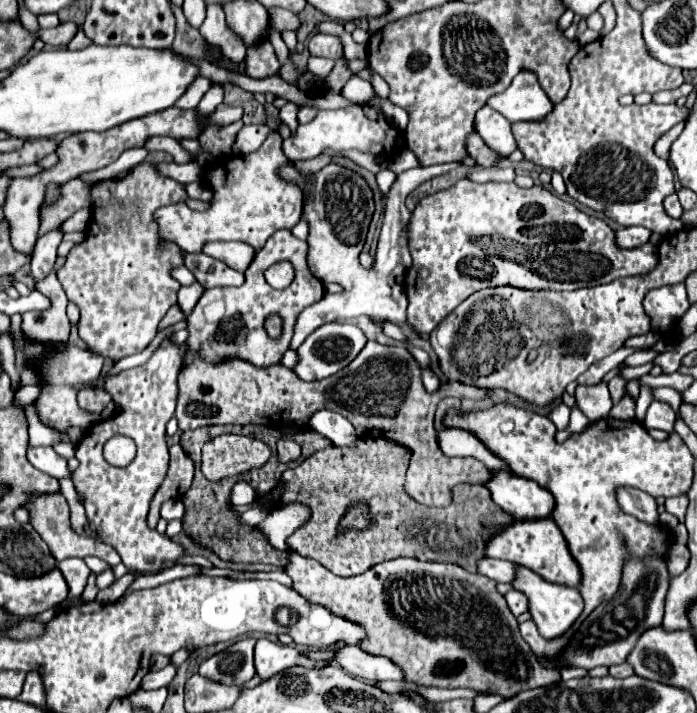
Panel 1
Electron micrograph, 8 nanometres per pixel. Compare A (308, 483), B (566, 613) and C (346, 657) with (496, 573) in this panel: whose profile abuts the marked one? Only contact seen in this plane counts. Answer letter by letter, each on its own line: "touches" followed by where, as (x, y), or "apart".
A: touches (477, 561)
B: touches (514, 574)
C: apart

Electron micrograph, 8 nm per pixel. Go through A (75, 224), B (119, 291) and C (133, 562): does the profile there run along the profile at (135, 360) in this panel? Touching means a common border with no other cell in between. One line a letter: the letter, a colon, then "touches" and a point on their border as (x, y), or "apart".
A: apart
B: touches (139, 352)
C: touches (142, 363)

